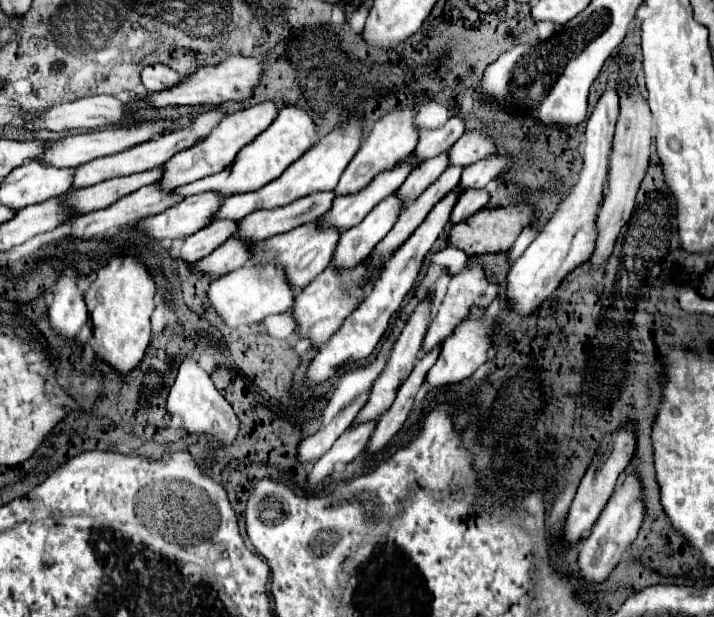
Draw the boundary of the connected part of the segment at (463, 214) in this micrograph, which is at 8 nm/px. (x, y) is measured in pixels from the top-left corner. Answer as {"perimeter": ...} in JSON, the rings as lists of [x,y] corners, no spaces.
{"perimeter":[[[467,190],[463,192],[453,210],[451,210],[451,216],[449,216],[449,222],[445,226],[445,230],[451,230],[451,226],[459,224],[459,222],[465,222],[469,216],[473,216],[475,212],[479,212],[481,208],[485,208],[489,202],[489,192],[487,190]]]}

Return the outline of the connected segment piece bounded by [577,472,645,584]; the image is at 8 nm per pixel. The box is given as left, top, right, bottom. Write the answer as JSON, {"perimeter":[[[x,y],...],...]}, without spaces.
{"perimeter":[[[631,472],[627,478],[623,478],[621,486],[615,488],[605,510],[601,512],[599,520],[595,522],[589,538],[585,538],[581,542],[577,568],[579,568],[579,574],[583,576],[583,580],[593,582],[593,584],[601,584],[611,576],[611,572],[615,570],[615,566],[619,564],[619,560],[623,558],[623,554],[627,552],[631,542],[637,538],[639,526],[643,520],[643,510],[645,510],[645,506],[641,502],[641,486],[639,486],[637,474]]]}

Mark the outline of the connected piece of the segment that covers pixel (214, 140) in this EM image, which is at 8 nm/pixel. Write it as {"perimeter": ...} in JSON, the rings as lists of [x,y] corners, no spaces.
{"perimeter":[[[263,102],[263,104],[257,104],[257,106],[249,106],[245,110],[233,112],[233,114],[225,114],[223,120],[219,122],[219,126],[215,126],[205,138],[197,140],[191,148],[181,150],[171,160],[167,160],[165,164],[159,166],[163,170],[163,176],[157,182],[159,188],[161,190],[173,190],[175,186],[183,186],[183,184],[195,182],[199,178],[217,174],[219,170],[223,170],[225,166],[229,166],[233,162],[233,158],[237,156],[237,152],[245,144],[255,140],[275,120],[277,112],[279,110],[277,110],[277,106],[273,102]]]}

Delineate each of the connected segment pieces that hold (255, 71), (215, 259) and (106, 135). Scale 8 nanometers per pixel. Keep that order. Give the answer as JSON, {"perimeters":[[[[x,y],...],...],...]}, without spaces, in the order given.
{"perimeters":[[[[231,56],[219,66],[205,66],[197,70],[193,76],[185,78],[179,86],[165,90],[163,94],[149,94],[147,102],[155,108],[165,108],[165,106],[179,106],[179,104],[189,104],[189,106],[223,106],[227,102],[245,102],[253,96],[255,88],[259,86],[263,76],[263,62],[257,58],[243,58],[243,56]]],[[[223,242],[219,248],[215,248],[211,254],[199,258],[197,262],[189,264],[189,272],[203,274],[211,280],[229,274],[241,266],[245,266],[251,258],[249,246],[245,242]]],[[[157,120],[157,122],[143,122],[139,126],[131,126],[131,128],[109,128],[109,130],[99,130],[99,132],[87,132],[87,134],[77,134],[77,136],[67,136],[67,138],[59,138],[59,140],[47,140],[45,142],[45,150],[41,152],[41,156],[37,158],[39,162],[47,164],[47,166],[55,166],[55,168],[71,168],[71,166],[79,166],[83,162],[89,162],[93,158],[99,156],[109,156],[109,154],[117,154],[121,150],[127,150],[135,144],[147,142],[157,134],[163,134],[167,130],[173,130],[175,124],[173,122],[165,122],[165,120]]]]}

